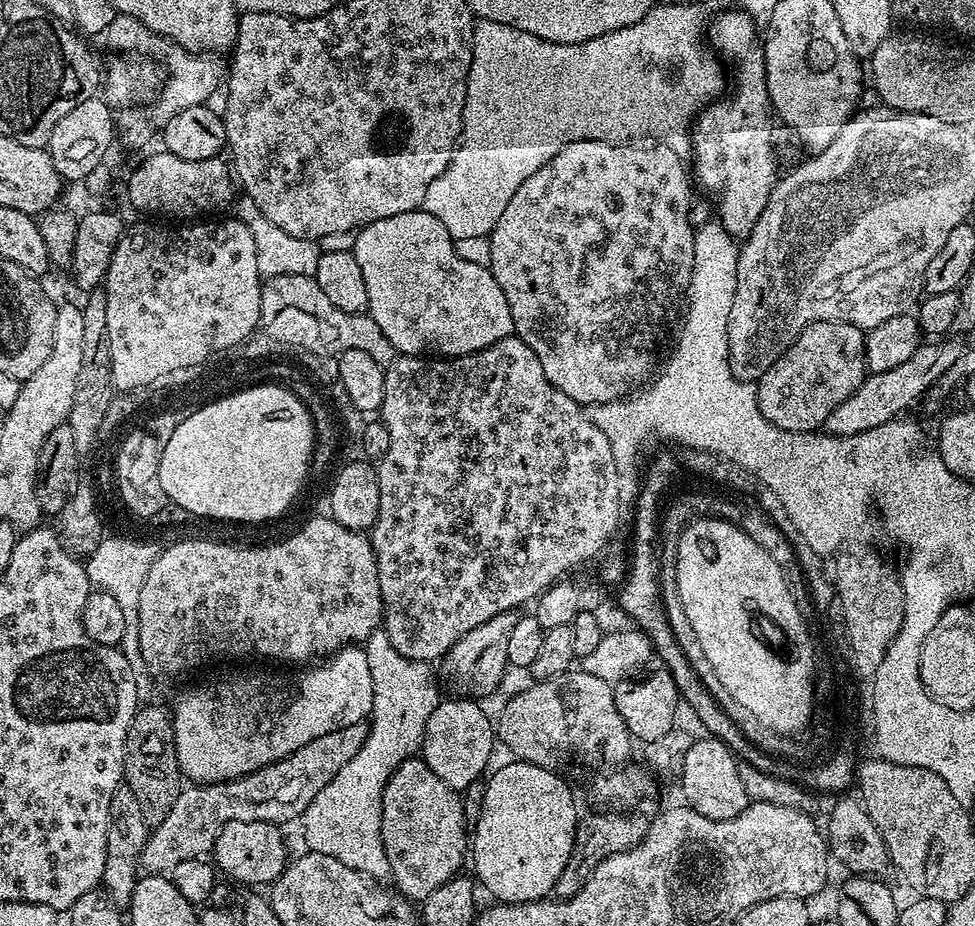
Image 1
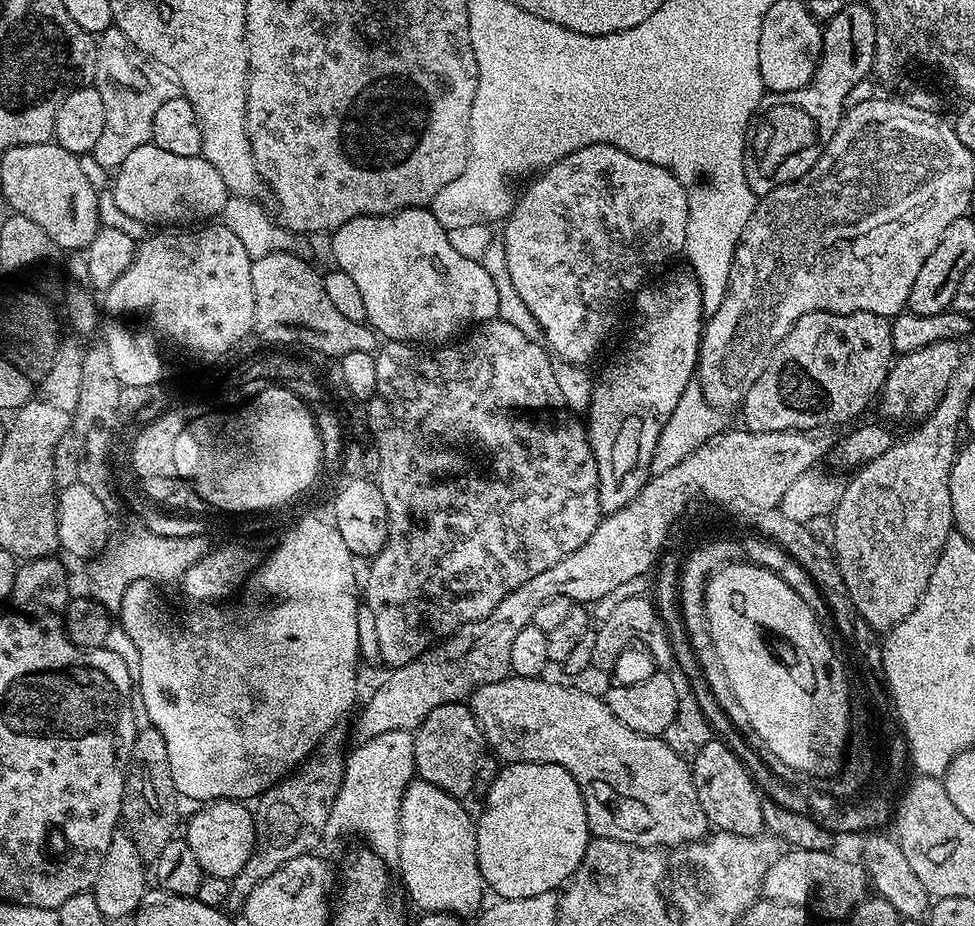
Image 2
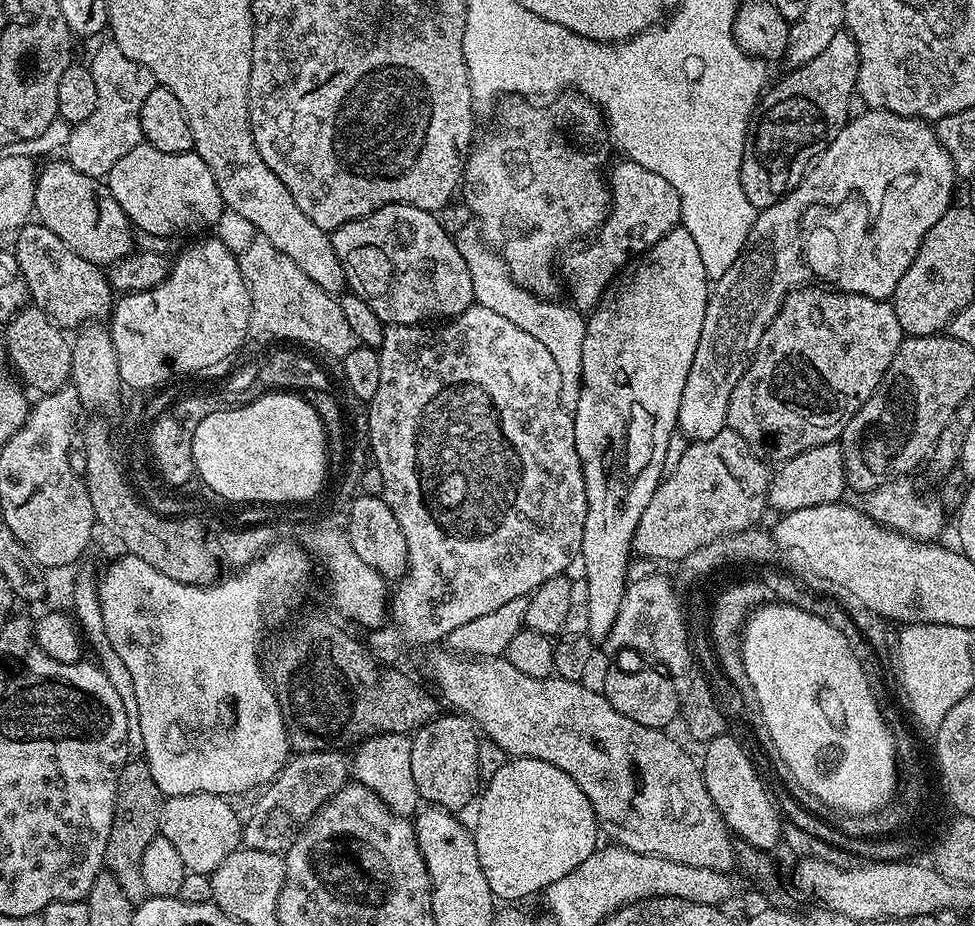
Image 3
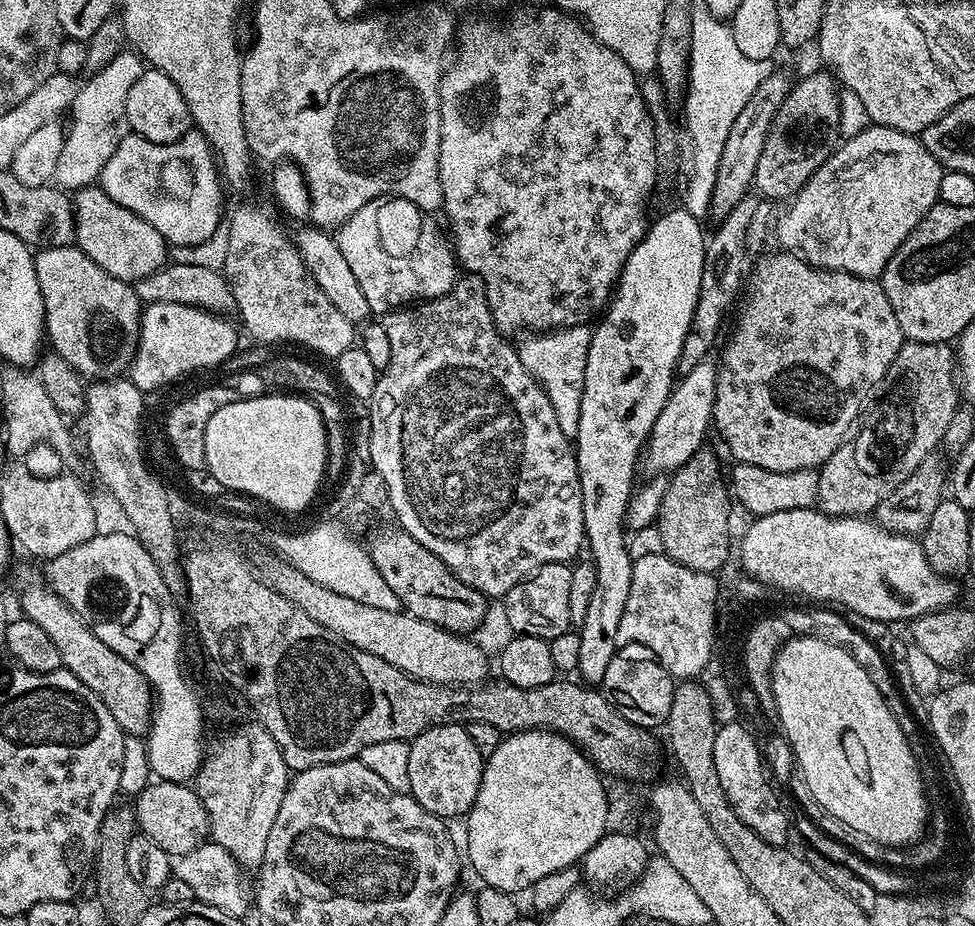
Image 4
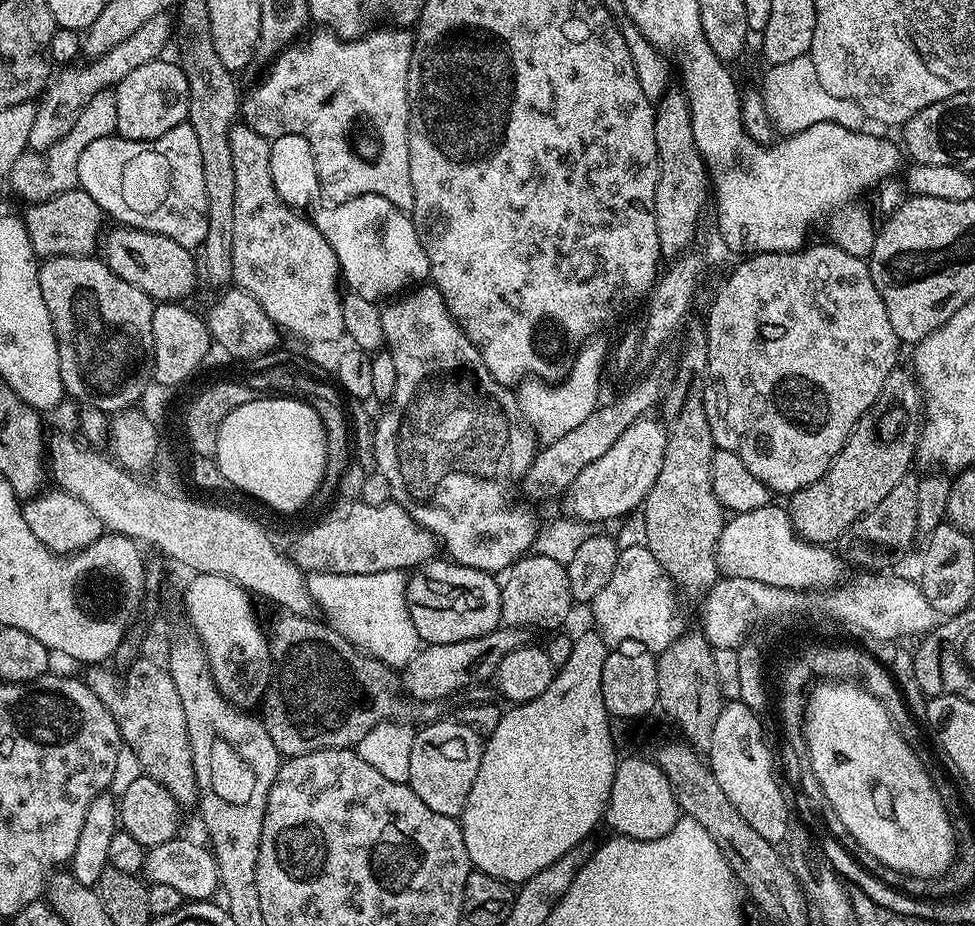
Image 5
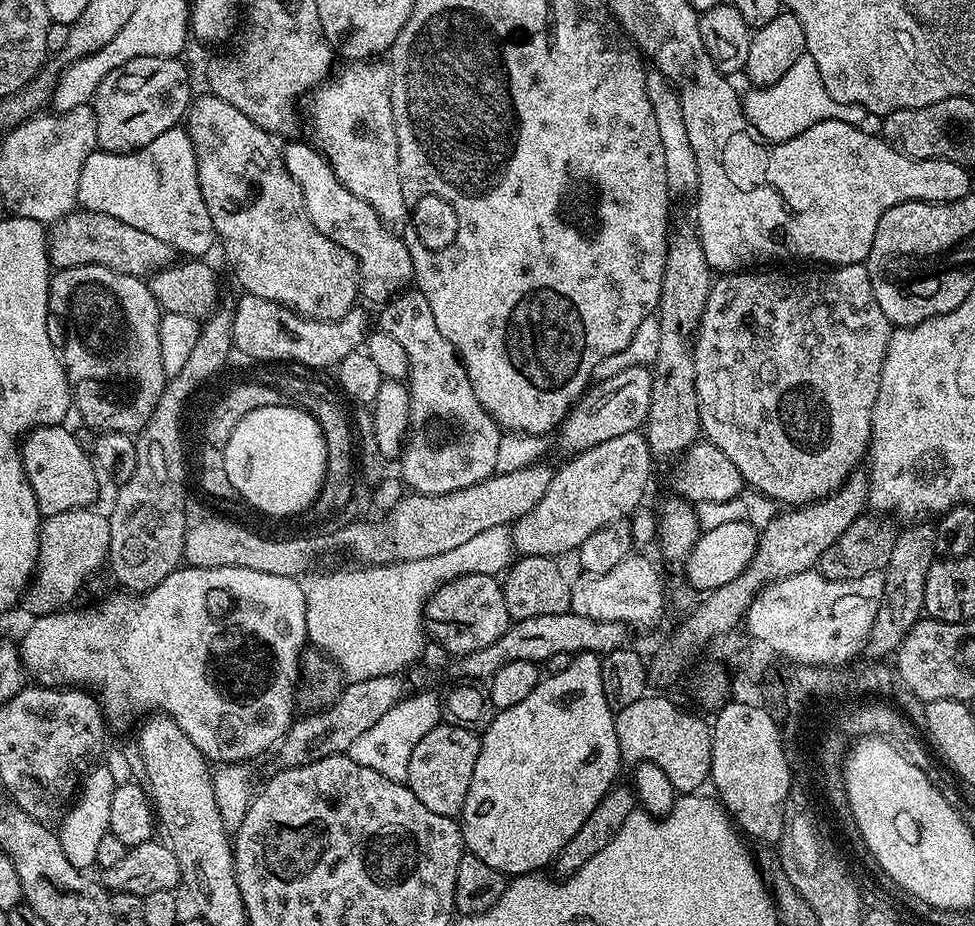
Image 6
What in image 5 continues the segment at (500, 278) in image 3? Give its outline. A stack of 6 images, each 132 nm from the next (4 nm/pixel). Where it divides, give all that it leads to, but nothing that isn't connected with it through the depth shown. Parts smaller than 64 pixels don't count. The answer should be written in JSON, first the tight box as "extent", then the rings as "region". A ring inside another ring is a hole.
{"extent":[515,334,610,441],"region":[[[597,334],[580,345],[563,380],[545,382],[539,378],[529,378],[515,389],[520,412],[541,441],[562,438],[570,430],[574,430],[574,426],[586,422],[586,418],[590,418],[590,414],[596,411],[601,399],[600,379],[604,376],[604,355],[607,352],[609,355],[610,352],[610,344],[608,348],[602,337],[603,335]]]}

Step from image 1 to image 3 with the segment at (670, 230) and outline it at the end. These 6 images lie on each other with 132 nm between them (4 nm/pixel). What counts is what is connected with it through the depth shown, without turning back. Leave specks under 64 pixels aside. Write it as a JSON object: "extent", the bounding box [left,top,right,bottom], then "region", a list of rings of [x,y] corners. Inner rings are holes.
{"extent":[562,158,680,314],"region":[[[627,158],[621,161],[621,164],[611,165],[612,207],[608,209],[608,217],[596,229],[591,239],[573,247],[562,260],[563,287],[564,284],[568,287],[568,296],[572,299],[571,307],[581,314],[591,312],[609,284],[637,256],[650,250],[654,242],[666,238],[666,234],[670,234],[670,230],[680,224],[678,190],[674,190],[674,186],[670,186],[666,178],[654,174],[654,170],[646,170],[646,166]]]}

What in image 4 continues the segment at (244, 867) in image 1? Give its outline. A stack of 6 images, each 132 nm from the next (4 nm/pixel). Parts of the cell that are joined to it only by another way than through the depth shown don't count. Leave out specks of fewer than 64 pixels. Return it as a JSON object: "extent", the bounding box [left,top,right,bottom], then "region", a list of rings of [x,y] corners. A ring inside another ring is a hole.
{"extent":[134,779,209,858],"region":[[[157,779],[147,784],[135,797],[134,807],[137,829],[146,838],[158,842],[158,846],[162,846],[162,850],[166,850],[173,858],[190,854],[190,850],[209,839],[206,806],[202,806],[195,787],[187,783],[175,784],[173,780]]]}

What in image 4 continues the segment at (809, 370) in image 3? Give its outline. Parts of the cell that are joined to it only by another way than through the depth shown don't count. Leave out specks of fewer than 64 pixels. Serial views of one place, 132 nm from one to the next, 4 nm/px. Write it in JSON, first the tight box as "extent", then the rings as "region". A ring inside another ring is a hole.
{"extent":[712,250,905,472],"region":[[[776,250],[773,256],[764,256],[756,264],[756,269],[751,269],[750,275],[746,280],[746,294],[748,290],[748,301],[744,304],[744,309],[740,312],[740,317],[736,320],[736,329],[732,332],[732,337],[728,340],[728,345],[724,348],[724,357],[718,360],[718,371],[716,374],[716,397],[714,398],[714,406],[712,407],[712,423],[715,431],[720,431],[720,436],[724,439],[724,444],[730,451],[736,455],[735,459],[741,464],[749,464],[750,466],[762,466],[762,470],[778,470],[779,472],[797,472],[798,470],[806,470],[811,468],[813,470],[819,469],[821,465],[825,464],[832,454],[838,450],[839,446],[845,440],[845,437],[853,429],[858,415],[860,415],[862,407],[862,398],[867,397],[869,392],[875,387],[877,383],[890,369],[890,364],[894,362],[895,356],[905,344],[905,338],[902,330],[898,326],[898,318],[894,318],[894,306],[890,306],[890,298],[886,298],[886,290],[880,285],[879,279],[873,278],[867,280],[861,276],[855,276],[849,272],[842,272],[833,270],[831,268],[815,268],[813,264],[809,264],[803,256],[791,250]]]}

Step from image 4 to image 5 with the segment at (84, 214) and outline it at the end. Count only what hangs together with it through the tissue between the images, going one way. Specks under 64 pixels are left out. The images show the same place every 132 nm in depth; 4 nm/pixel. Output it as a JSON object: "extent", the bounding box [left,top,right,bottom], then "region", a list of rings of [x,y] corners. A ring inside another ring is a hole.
{"extent":[102,226,198,302],"region":[[[112,226],[107,229],[102,240],[102,259],[108,269],[122,282],[130,282],[130,286],[138,286],[154,302],[180,302],[192,292],[198,280],[198,260],[193,249],[183,248],[174,238],[166,238],[166,234],[154,234],[141,228]]]}

